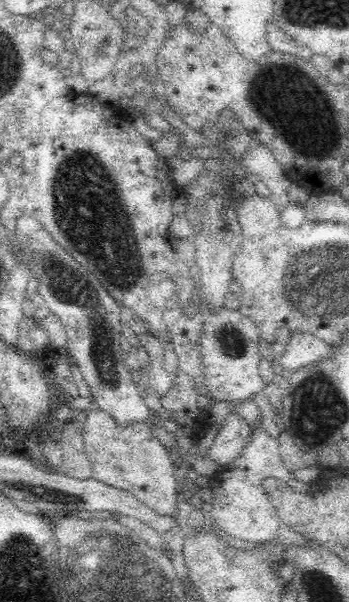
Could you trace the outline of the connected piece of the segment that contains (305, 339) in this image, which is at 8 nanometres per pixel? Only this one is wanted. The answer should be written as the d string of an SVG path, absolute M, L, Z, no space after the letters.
M292 332L281 356L281 367L290 370L300 370L308 364L316 364L326 360L332 354L332 347L311 332Z

